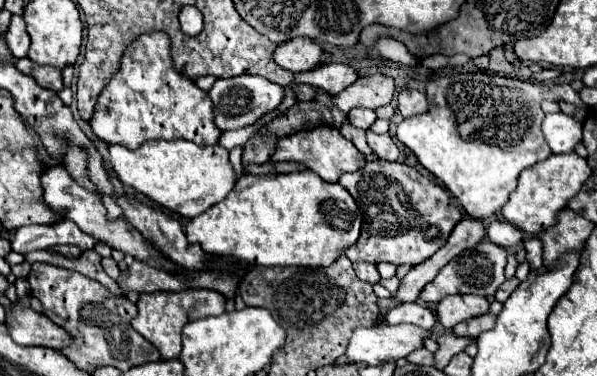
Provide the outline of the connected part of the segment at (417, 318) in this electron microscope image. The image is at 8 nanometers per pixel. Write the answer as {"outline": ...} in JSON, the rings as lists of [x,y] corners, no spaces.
{"outline":[[[411,302],[411,304],[401,304],[397,308],[393,308],[389,314],[387,314],[387,322],[389,324],[403,324],[403,322],[409,322],[409,324],[415,324],[415,326],[421,326],[425,330],[431,330],[433,324],[435,324],[435,318],[431,314],[429,308],[417,304],[417,302]]]}

